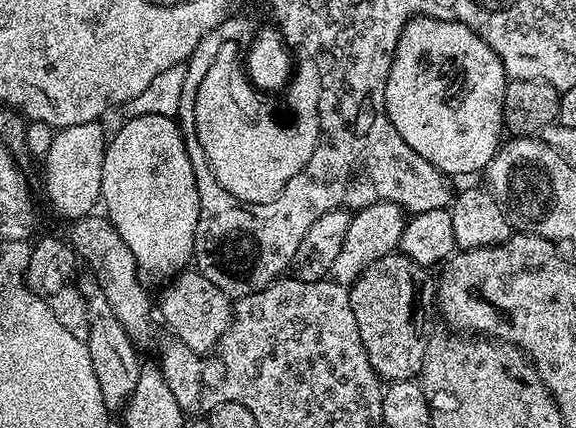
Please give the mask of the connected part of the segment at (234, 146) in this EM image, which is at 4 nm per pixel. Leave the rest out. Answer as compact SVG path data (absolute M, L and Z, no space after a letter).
M222 45L222 57L218 57L218 65L210 69L210 77L204 77L196 91L196 133L202 133L202 145L206 145L205 153L210 153L210 165L214 165L214 173L218 173L218 181L226 185L226 189L234 189L238 197L250 197L250 201L262 201L262 197L270 197L270 193L278 193L278 185L286 185L312 159L312 151L318 145L318 108L320 107L320 75L309 59L302 59L293 70L289 84L279 96L279 101L269 101L250 83L247 71L240 55L230 53Z

